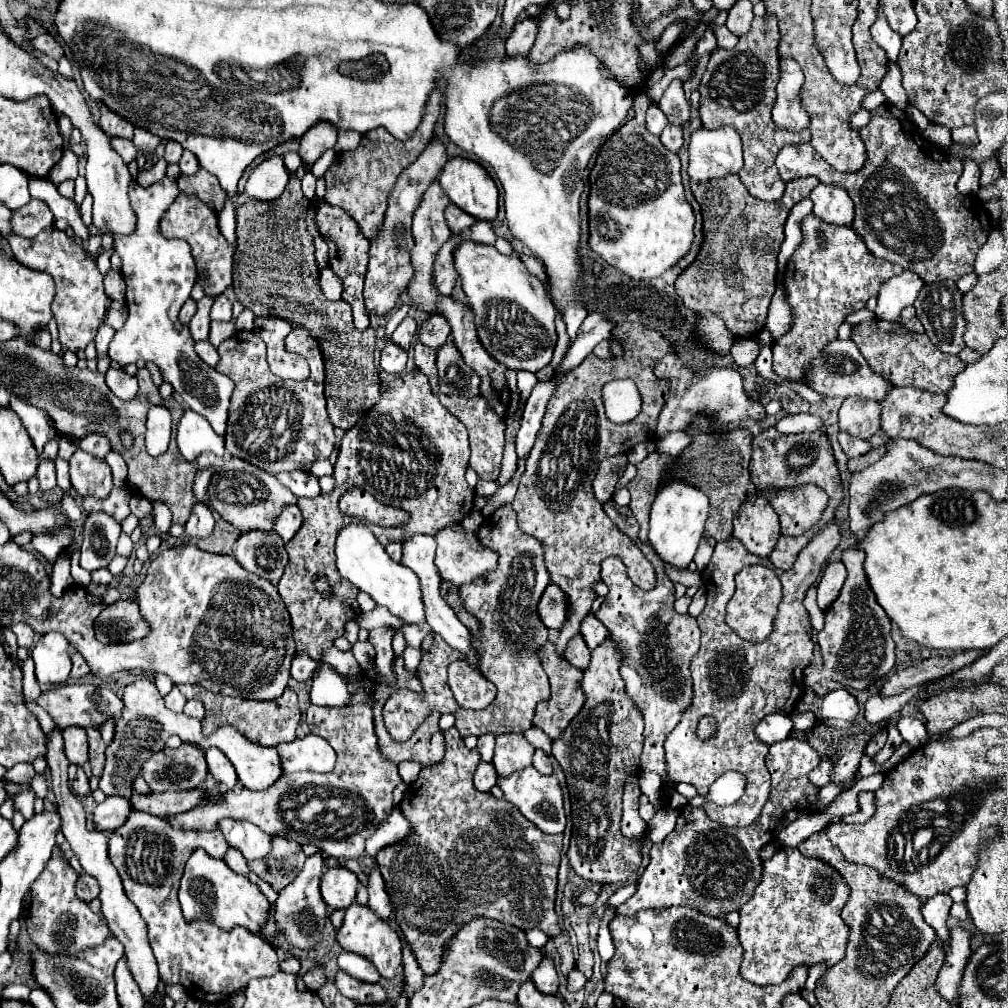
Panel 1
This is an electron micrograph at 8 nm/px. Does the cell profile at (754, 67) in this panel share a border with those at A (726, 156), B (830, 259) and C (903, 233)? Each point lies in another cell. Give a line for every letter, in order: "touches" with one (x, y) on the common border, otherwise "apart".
A: touches (739, 137)
B: apart
C: touches (778, 153)

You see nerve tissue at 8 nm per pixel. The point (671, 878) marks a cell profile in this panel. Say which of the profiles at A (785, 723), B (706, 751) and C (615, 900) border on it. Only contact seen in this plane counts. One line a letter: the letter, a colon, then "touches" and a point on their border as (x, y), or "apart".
A: touches (780, 740)
B: touches (762, 806)
C: touches (629, 896)

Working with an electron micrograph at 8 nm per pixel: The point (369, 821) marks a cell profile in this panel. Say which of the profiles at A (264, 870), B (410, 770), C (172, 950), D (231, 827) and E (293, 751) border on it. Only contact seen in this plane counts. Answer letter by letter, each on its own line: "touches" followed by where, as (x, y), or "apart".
A: touches (288, 838)
B: touches (399, 773)
C: touches (187, 830)
D: touches (247, 821)
E: touches (316, 771)

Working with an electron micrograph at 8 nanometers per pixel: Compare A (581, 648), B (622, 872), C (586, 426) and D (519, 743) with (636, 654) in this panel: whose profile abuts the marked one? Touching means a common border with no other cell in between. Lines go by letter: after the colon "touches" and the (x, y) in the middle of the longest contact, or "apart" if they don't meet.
A: apart
B: touches (628, 694)
C: touches (628, 573)
D: apart

